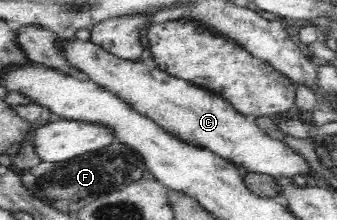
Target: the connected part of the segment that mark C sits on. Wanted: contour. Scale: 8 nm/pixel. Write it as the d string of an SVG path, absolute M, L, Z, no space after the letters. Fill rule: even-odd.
M65 39L59 43L59 46L65 52L71 66L87 74L89 79L128 103L133 111L146 115L163 131L181 141L215 153L216 156L232 162L237 168L247 169L248 172L261 173L274 178L295 177L295 175L309 175L309 173L313 175L303 155L299 155L283 141L271 138L257 126L253 118L235 111L231 104L218 95L173 77L157 67L117 57L93 42Z

